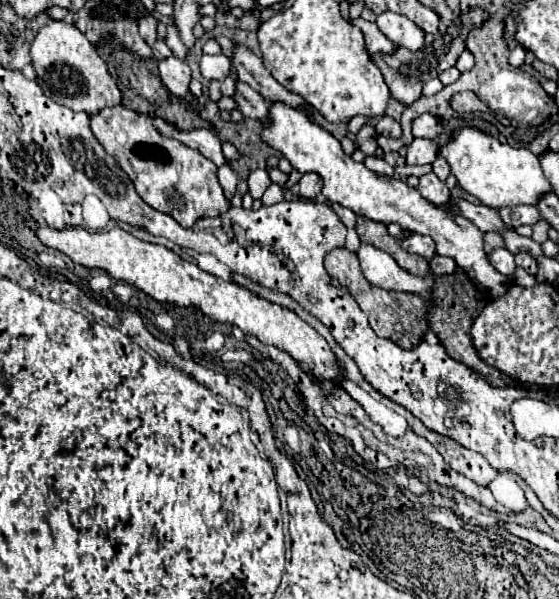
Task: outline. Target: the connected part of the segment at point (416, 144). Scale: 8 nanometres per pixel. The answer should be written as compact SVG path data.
M413 139L407 147L407 163L409 165L431 165L437 159L437 143L429 139Z

